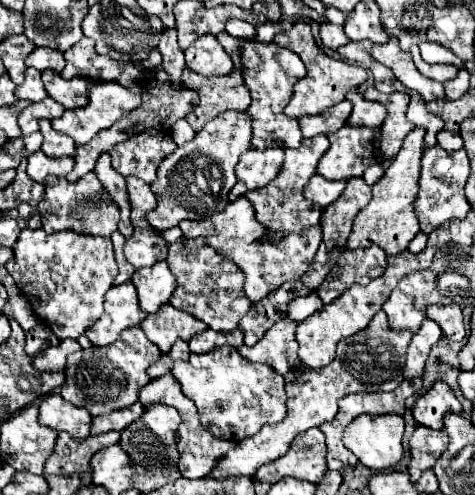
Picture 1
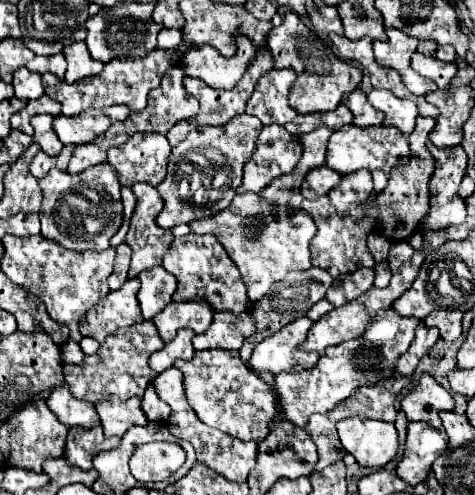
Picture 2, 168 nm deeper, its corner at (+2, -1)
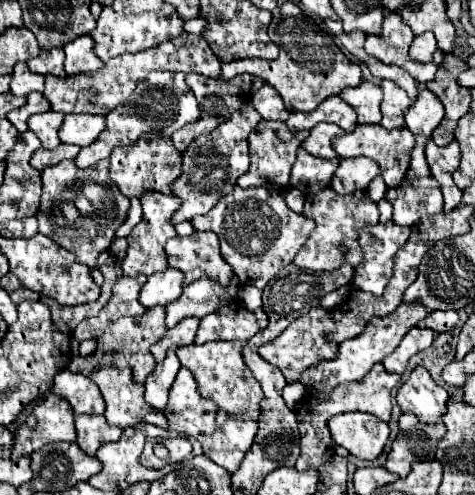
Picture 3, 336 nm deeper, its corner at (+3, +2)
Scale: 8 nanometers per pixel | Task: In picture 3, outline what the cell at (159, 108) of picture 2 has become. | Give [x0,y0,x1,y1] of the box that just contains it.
[76,74,200,168]

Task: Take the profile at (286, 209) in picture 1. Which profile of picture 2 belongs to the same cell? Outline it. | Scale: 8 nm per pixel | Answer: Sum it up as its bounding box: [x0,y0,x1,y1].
[297,129,331,175]

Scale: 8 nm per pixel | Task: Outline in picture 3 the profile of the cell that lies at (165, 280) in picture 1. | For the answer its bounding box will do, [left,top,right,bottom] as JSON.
[140,268,182,308]

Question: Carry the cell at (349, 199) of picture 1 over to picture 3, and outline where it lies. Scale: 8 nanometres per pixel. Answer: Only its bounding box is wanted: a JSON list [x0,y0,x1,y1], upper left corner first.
[330,156,380,194]

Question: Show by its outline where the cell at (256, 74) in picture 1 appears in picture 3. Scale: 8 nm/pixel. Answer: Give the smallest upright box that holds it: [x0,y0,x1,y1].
[252,84,290,122]

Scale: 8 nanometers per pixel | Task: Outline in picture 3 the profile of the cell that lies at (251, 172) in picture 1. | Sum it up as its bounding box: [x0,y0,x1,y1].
[238,120,302,190]

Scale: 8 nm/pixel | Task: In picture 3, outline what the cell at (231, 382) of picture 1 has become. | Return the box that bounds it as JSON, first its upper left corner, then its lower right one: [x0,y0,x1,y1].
[176,342,262,426]

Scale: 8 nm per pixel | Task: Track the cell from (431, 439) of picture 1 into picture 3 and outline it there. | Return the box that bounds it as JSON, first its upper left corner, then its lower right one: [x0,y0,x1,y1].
[386,414,446,478]

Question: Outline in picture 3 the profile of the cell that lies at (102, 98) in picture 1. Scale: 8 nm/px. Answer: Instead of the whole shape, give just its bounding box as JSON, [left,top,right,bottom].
[60,114,106,146]

